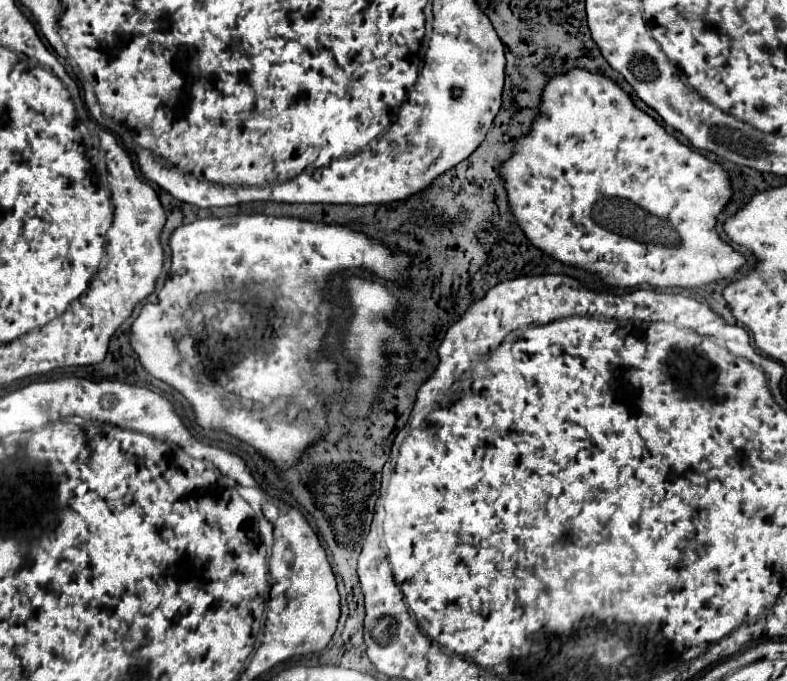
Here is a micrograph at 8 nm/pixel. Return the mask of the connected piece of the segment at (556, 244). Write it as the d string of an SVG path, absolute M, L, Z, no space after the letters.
M573 67L567 73L555 75L545 83L539 113L533 119L529 133L521 137L521 141L517 141L517 149L513 149L511 157L501 163L501 179L505 181L505 191L509 193L509 209L513 213L513 219L525 233L525 239L531 245L537 245L537 249L541 249L545 255L555 257L555 261L589 273L603 287L627 289L627 287L649 285L649 287L659 287L659 289L667 289L667 287L701 289L725 277L733 277L747 263L747 259L739 251L735 251L729 243L725 243L715 229L717 215L725 209L725 205L731 199L729 173L719 163L709 161L695 149L689 149L687 145L679 143L673 135L665 133L665 129L653 117L649 117L647 113L643 113L641 109L633 105L629 95L615 81L611 81L605 75L593 73L589 69Z

